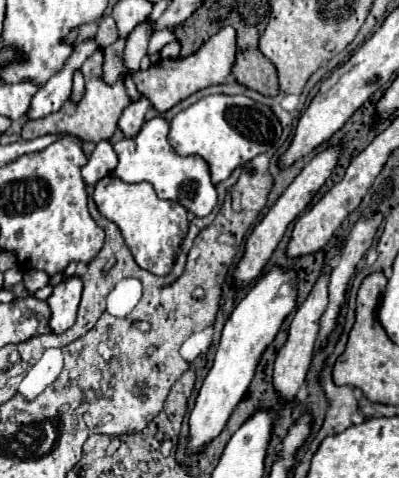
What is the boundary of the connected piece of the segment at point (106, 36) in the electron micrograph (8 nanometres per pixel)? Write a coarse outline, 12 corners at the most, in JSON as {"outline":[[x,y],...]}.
{"outline":[[114,19],[100,23],[96,41],[106,49],[118,39]]}

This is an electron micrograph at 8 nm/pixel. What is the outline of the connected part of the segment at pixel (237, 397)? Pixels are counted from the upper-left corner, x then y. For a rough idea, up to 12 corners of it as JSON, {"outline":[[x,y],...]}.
{"outline":[[296,273],[260,277],[224,325],[188,421],[188,455],[224,431],[296,303]]}

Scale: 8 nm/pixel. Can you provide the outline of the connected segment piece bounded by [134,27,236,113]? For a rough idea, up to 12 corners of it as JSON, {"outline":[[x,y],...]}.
{"outline":[[222,27],[198,53],[138,69],[134,83],[160,111],[224,83],[236,31]]}

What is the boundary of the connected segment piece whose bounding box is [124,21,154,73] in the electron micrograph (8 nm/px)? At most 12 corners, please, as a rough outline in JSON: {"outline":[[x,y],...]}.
{"outline":[[152,21],[140,23],[126,39],[124,63],[128,71],[140,67],[148,41]]}

